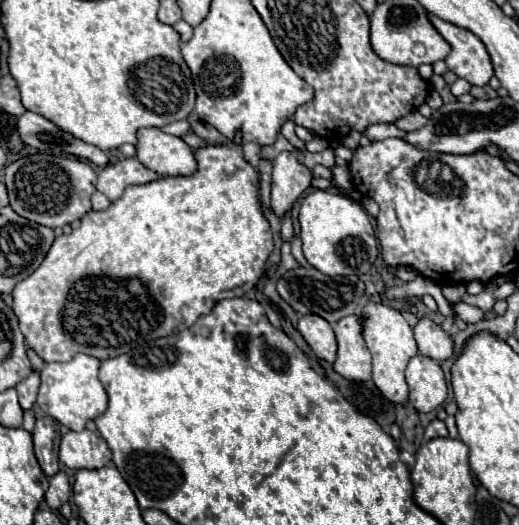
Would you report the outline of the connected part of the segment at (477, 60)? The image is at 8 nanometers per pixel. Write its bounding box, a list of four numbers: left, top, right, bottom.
[430,16,494,86]

